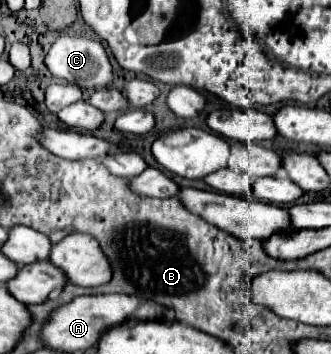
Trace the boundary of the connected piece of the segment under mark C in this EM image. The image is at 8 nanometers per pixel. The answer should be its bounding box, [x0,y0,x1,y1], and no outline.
[46,35,112,89]

